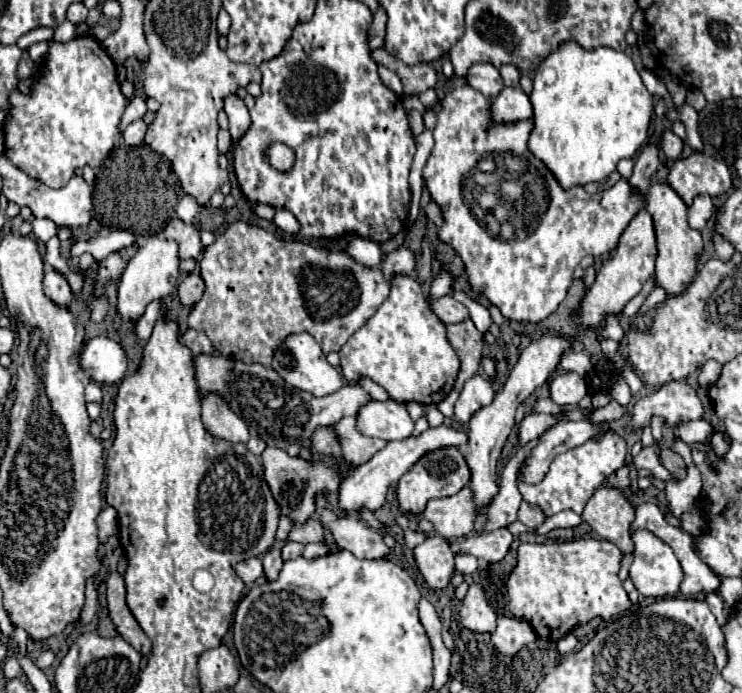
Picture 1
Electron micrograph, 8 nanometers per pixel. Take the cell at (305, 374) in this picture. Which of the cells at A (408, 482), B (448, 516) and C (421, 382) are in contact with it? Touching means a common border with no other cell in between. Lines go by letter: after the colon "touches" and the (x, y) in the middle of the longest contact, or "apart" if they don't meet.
A: apart
B: apart
C: touches (342, 375)

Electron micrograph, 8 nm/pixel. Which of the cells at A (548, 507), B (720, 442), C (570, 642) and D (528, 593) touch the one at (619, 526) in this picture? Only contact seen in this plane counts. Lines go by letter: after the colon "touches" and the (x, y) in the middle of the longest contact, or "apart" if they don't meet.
A: touches (589, 498)
B: apart
C: apart
D: touches (610, 542)

